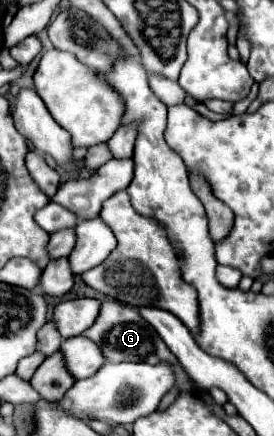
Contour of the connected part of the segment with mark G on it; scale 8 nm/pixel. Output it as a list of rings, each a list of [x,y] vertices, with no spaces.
[[[105,299],[103,305],[101,305],[97,321],[83,335],[87,339],[91,339],[101,349],[103,357],[109,363],[121,363],[121,361],[143,361],[143,363],[149,363],[149,365],[169,363],[169,365],[175,367],[175,371],[179,369],[175,365],[177,359],[173,357],[173,353],[169,353],[167,345],[161,341],[157,331],[139,315],[139,311],[135,311],[129,305],[121,305],[119,301]]]

